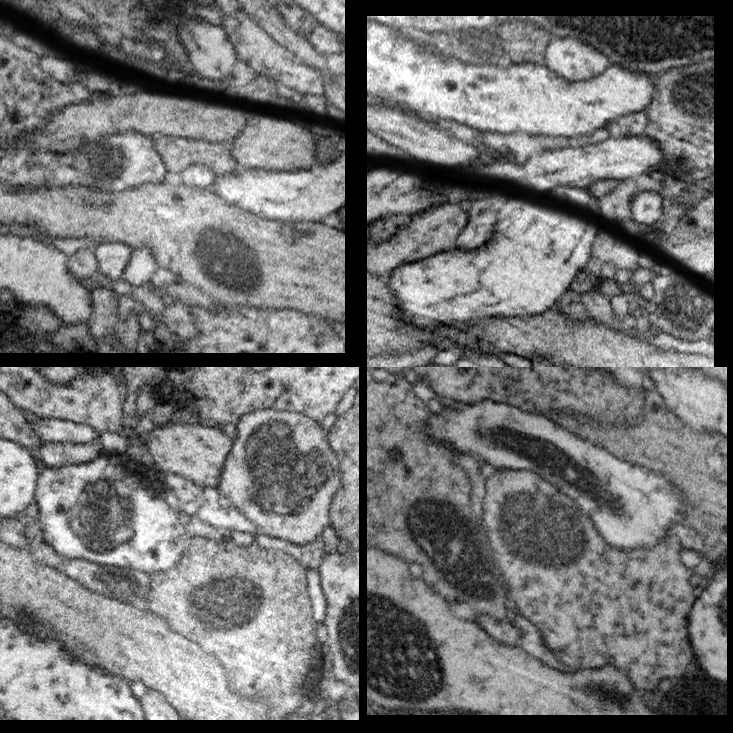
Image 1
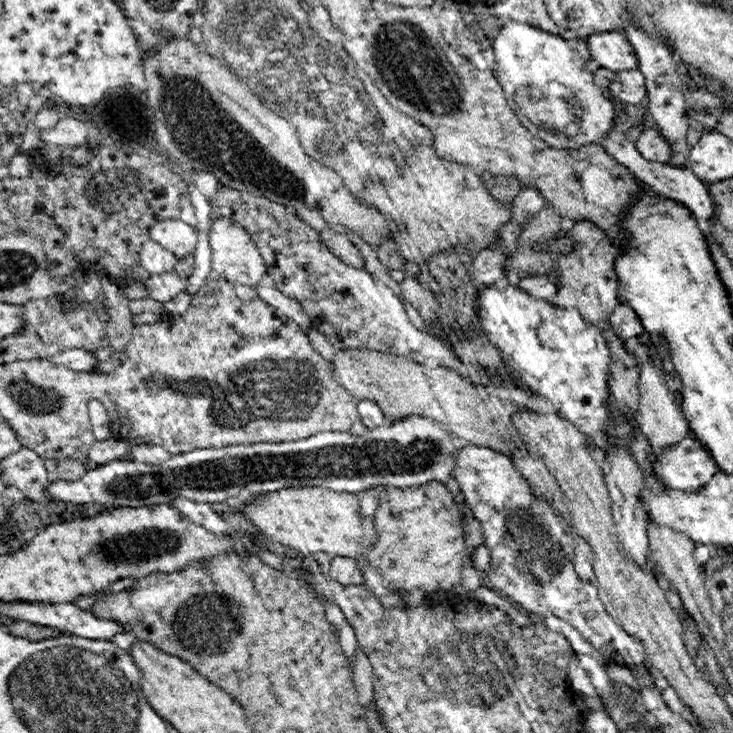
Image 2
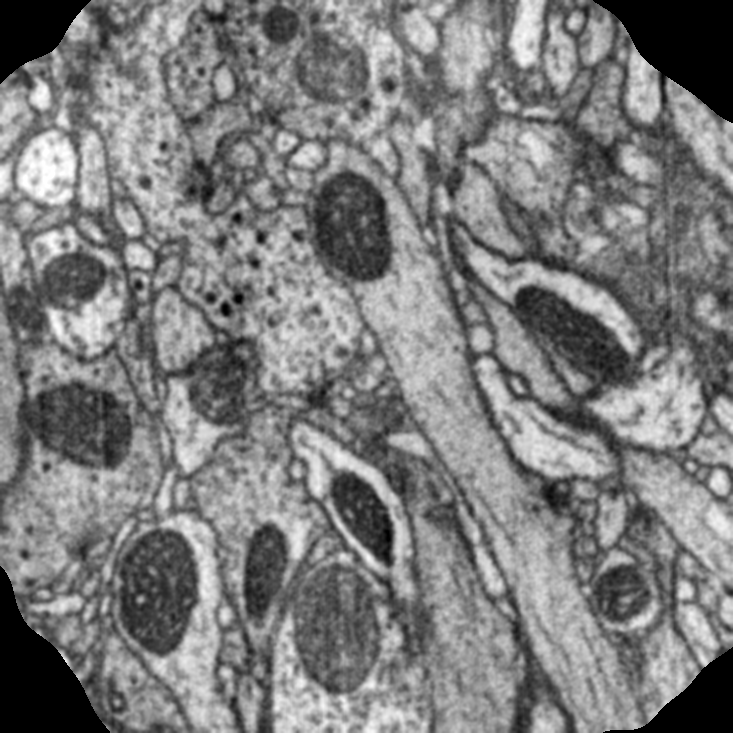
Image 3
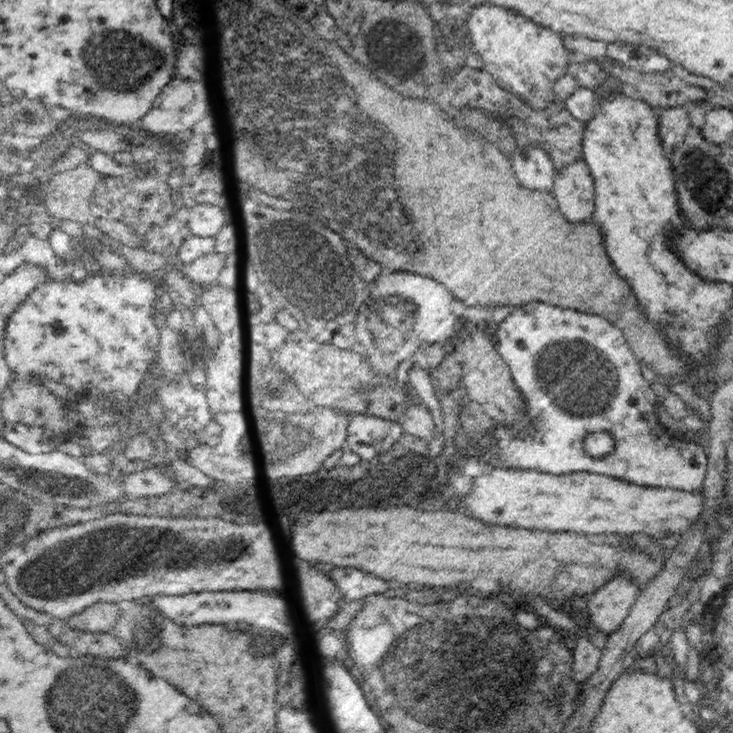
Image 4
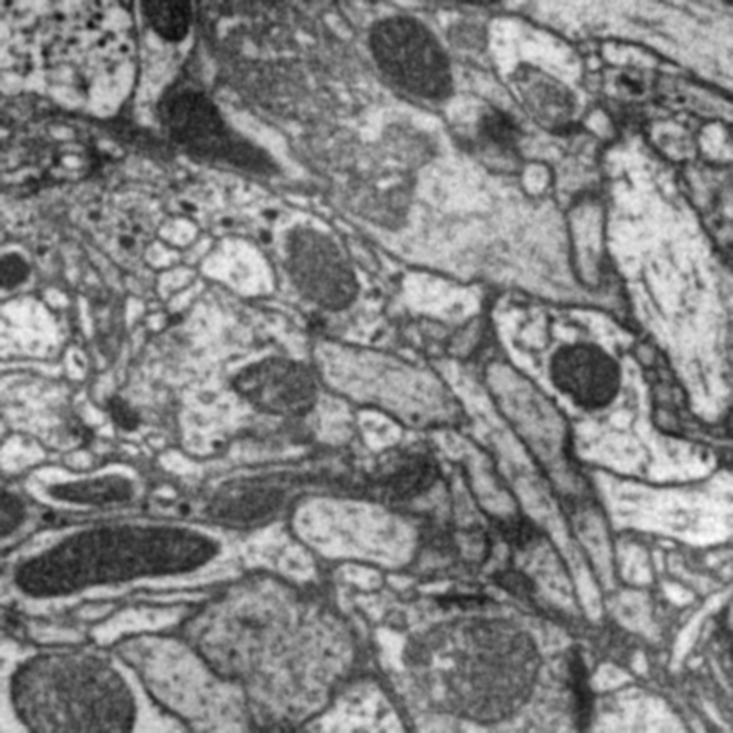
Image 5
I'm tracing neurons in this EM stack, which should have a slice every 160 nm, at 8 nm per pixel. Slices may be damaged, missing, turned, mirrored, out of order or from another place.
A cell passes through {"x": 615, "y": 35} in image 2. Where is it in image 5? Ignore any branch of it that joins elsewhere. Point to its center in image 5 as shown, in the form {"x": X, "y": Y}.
{"x": 619, "y": 54}

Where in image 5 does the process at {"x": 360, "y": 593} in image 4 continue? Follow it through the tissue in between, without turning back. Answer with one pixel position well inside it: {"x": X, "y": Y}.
{"x": 363, "y": 577}

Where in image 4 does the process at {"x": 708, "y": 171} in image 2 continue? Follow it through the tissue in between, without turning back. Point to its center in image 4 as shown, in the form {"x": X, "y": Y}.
{"x": 720, "y": 123}

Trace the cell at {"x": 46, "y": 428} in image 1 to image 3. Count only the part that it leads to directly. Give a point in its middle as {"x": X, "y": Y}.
{"x": 124, "y": 214}

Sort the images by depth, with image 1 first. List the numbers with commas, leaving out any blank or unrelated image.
1, 3, 2, 5, 4

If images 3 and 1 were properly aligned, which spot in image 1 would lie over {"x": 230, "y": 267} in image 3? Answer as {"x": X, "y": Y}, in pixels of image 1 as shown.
{"x": 196, "y": 384}

